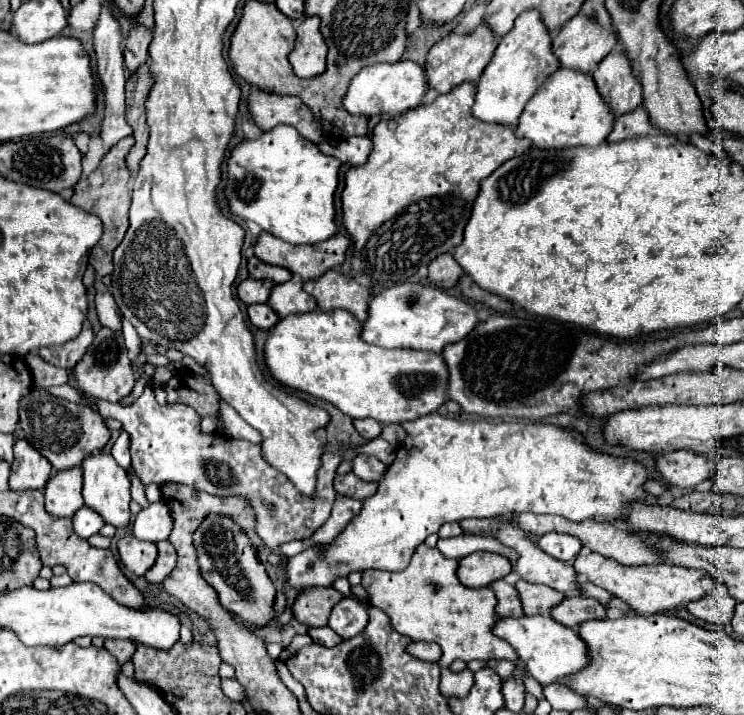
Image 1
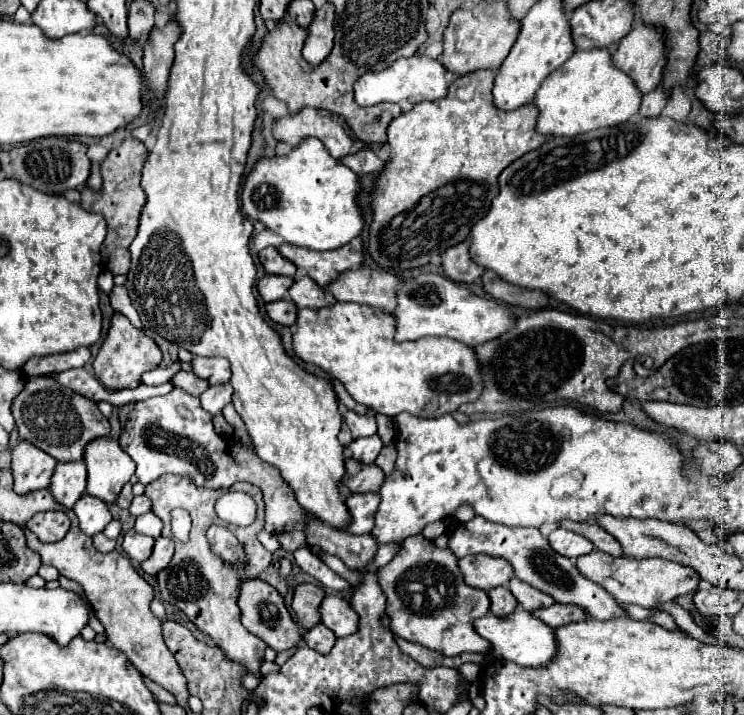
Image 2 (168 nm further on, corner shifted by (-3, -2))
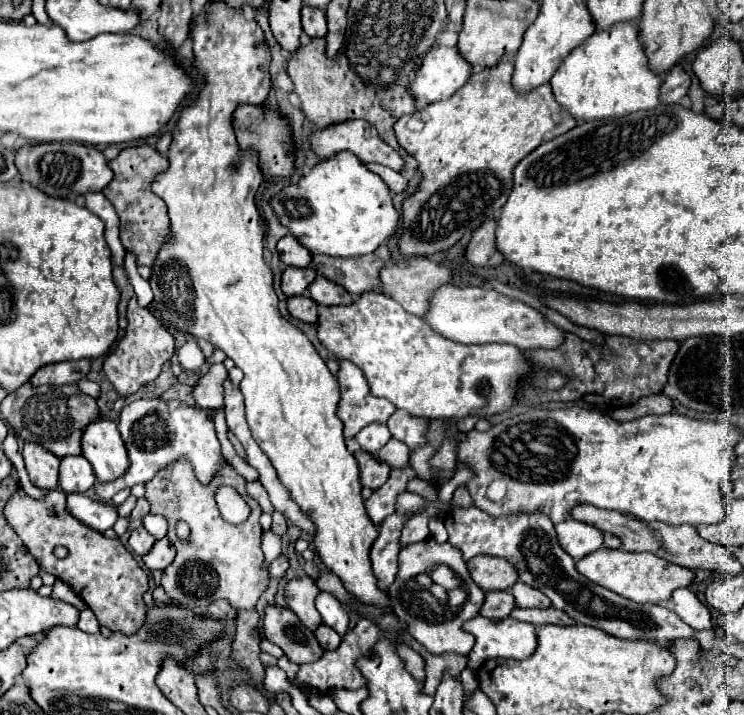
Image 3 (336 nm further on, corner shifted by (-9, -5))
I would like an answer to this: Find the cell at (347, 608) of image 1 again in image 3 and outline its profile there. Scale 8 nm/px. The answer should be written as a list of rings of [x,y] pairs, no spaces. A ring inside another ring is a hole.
[[[321,592],[315,600],[315,606],[323,618],[323,624],[331,626],[337,634],[345,636],[349,630],[349,610],[329,592]]]

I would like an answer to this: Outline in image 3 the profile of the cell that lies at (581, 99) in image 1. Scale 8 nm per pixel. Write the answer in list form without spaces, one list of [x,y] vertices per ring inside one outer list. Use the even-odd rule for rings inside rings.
[[[637,22],[613,24],[605,32],[595,32],[579,44],[561,62],[551,78],[555,100],[567,108],[577,122],[619,118],[637,110],[649,110],[659,104],[659,88],[663,78],[647,64],[643,44],[639,42]]]

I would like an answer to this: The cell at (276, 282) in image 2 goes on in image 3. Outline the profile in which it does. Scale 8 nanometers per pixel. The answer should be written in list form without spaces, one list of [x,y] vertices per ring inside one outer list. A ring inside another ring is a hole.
[[[287,266],[283,272],[283,280],[281,280],[281,288],[283,292],[291,298],[291,296],[301,296],[307,292],[307,286],[315,280],[317,270],[315,266],[307,266],[307,268],[293,268]]]

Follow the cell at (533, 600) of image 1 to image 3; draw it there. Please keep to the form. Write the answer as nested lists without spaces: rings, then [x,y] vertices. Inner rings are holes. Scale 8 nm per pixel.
[[[517,582],[511,588],[511,594],[515,596],[515,606],[519,608],[549,608],[551,606],[549,598],[543,592],[527,586],[525,582]]]

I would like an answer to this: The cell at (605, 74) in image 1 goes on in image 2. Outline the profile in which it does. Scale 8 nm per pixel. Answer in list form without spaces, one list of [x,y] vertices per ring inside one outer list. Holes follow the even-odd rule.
[[[635,23],[631,33],[619,41],[611,61],[635,81],[643,95],[653,91],[655,85],[661,85],[661,73],[667,63],[663,33],[655,27]]]

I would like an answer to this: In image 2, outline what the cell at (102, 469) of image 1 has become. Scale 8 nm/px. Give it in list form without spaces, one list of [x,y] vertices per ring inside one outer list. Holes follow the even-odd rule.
[[[101,437],[85,447],[87,493],[115,505],[121,489],[135,473],[133,459],[111,437]]]

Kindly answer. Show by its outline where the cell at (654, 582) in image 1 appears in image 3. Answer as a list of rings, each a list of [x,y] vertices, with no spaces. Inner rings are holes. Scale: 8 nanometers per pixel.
[[[599,548],[593,554],[587,554],[575,564],[577,572],[581,572],[591,582],[605,586],[633,602],[663,602],[669,600],[673,590],[685,588],[693,582],[693,572],[689,568],[681,568],[677,564],[669,564],[651,552],[627,552],[627,550],[607,550]]]

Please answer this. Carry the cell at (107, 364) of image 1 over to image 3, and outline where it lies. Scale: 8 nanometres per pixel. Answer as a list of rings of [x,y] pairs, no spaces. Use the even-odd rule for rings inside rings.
[[[137,298],[129,300],[127,320],[129,320],[129,326],[125,330],[125,336],[121,338],[117,348],[105,358],[105,366],[103,366],[109,382],[115,386],[115,390],[121,396],[135,394],[143,384],[153,382],[159,376],[161,366],[175,352],[175,336],[153,316],[149,308],[139,306]]]

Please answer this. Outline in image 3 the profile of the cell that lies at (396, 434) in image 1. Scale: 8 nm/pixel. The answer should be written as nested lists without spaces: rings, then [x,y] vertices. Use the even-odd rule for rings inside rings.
[[[369,424],[355,436],[361,448],[369,454],[377,454],[389,442],[389,438],[391,438],[391,432],[387,424]]]

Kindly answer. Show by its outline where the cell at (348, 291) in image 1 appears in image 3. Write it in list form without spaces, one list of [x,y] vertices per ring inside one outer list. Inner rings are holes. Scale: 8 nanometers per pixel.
[[[411,256],[405,262],[399,264],[391,264],[387,268],[381,270],[381,282],[383,282],[383,294],[389,294],[391,298],[395,298],[407,312],[413,312],[415,316],[425,316],[425,312],[429,310],[429,300],[433,296],[433,292],[445,284],[449,284],[453,280],[453,272],[447,266],[435,264],[429,258],[423,256]]]

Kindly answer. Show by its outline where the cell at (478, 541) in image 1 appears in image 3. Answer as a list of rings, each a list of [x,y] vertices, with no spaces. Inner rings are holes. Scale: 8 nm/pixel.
[[[433,516],[433,518],[429,520],[429,532],[431,532],[431,536],[433,536],[437,542],[447,542],[447,530],[445,530],[443,522],[439,520],[439,516]]]

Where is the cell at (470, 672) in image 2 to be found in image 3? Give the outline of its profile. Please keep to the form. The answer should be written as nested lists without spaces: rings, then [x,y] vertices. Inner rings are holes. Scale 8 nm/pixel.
[[[465,668],[463,672],[461,672],[461,684],[463,684],[463,690],[465,690],[465,696],[471,696],[477,688],[479,688],[479,684],[477,684],[477,678],[475,678],[475,672],[473,670],[469,670],[469,668]]]

